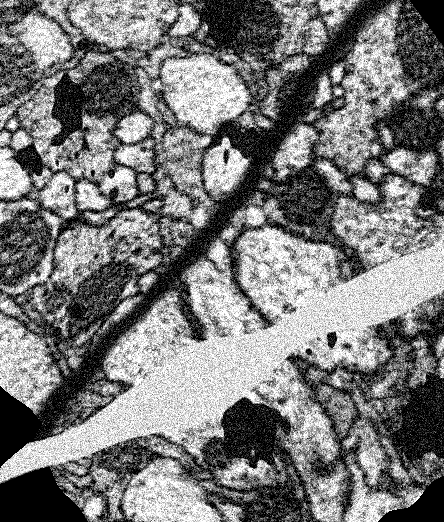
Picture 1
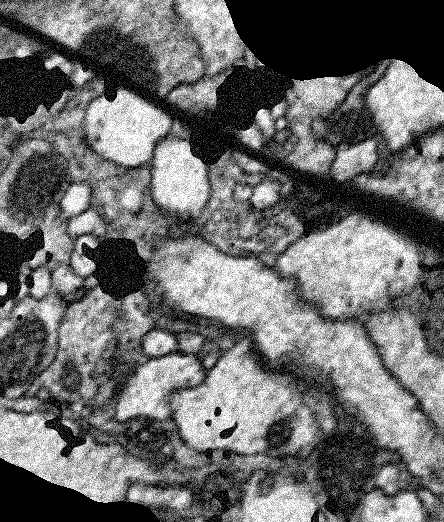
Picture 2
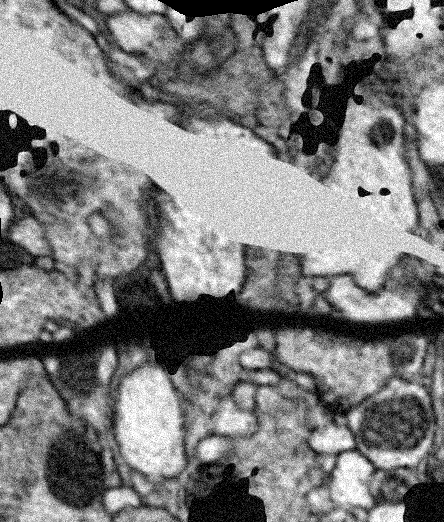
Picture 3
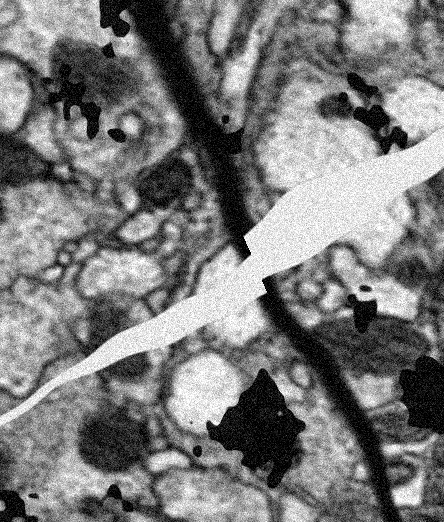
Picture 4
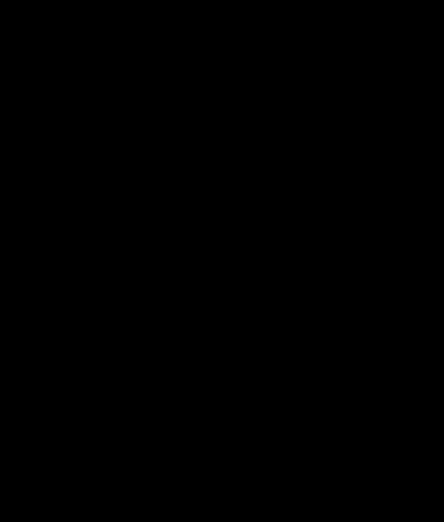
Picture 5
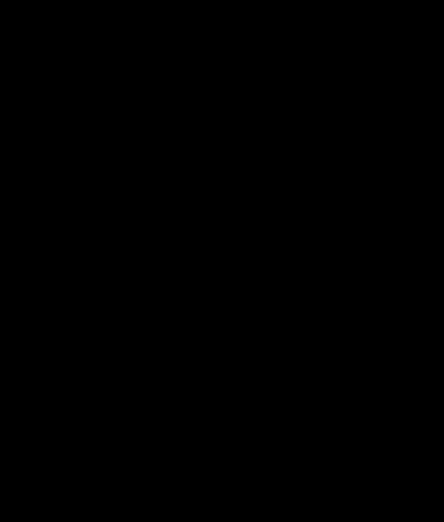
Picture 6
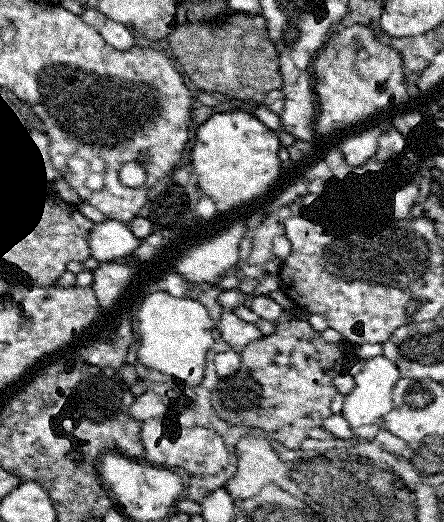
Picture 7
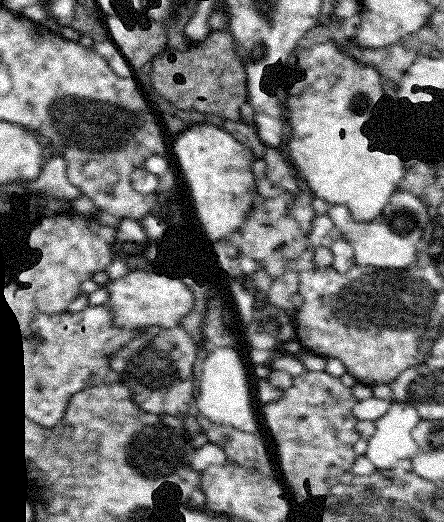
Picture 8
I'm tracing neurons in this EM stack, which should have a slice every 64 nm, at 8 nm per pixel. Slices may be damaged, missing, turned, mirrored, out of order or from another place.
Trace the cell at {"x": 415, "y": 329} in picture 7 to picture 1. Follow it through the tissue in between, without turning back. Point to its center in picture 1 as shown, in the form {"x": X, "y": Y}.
{"x": 21, "y": 240}

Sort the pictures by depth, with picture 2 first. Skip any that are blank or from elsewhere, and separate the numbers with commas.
2, 1, 3, 4, 8, 7

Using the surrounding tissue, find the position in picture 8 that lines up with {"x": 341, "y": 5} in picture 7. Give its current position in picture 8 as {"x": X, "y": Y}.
{"x": 313, "y": 24}

